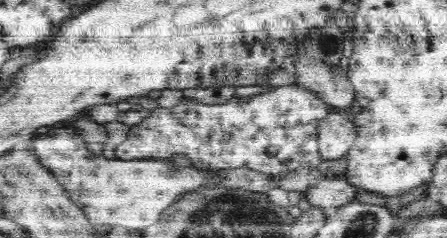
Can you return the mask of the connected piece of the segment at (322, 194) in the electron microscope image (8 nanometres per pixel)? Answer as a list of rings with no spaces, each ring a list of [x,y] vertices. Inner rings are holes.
[[[323,176],[312,188],[304,191],[311,206],[316,205],[322,208],[341,207],[352,201],[356,194],[358,194],[358,188],[350,185],[344,176]]]

